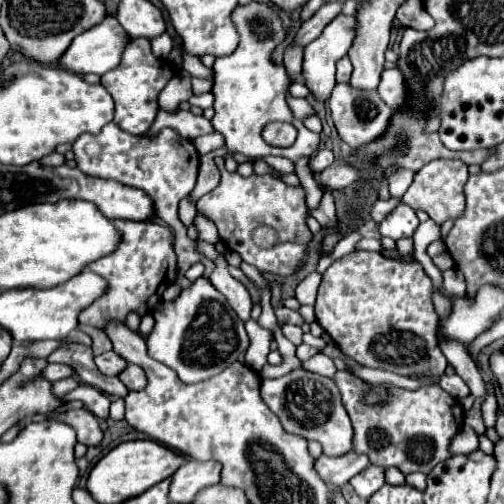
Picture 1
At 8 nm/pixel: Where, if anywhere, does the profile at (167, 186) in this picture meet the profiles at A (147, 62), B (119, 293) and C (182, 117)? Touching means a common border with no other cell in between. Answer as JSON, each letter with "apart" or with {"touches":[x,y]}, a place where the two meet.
{"A":{"touches":[125,130]},"B":{"touches":[176,257]},"C":{"touches":[172,128]}}

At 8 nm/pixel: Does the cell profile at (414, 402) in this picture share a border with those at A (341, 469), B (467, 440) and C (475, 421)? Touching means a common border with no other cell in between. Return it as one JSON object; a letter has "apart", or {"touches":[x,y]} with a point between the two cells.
{"A":{"touches":[364,454]},"B":{"touches":[452,437]},"C":{"touches":[463,419]}}

